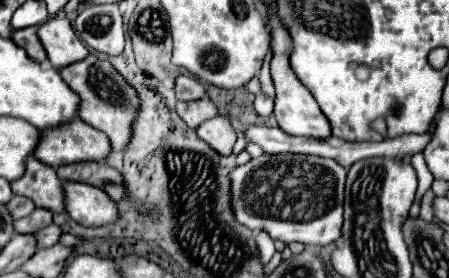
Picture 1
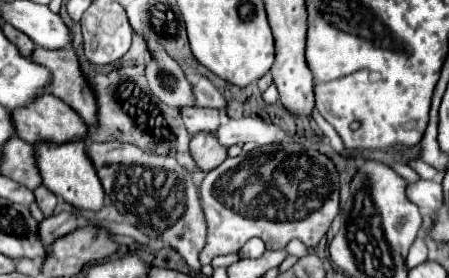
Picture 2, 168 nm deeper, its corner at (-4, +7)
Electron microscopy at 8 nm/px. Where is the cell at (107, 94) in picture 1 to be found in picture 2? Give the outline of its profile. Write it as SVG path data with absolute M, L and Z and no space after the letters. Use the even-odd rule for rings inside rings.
M37 47L33 61L49 67L53 73L53 83L47 91L73 107L87 125L97 125L97 93L93 93L75 49L49 51Z

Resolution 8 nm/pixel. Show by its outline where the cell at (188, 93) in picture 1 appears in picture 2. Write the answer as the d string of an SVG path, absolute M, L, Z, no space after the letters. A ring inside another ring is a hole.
M199 77L199 81L191 85L193 85L193 95L195 95L195 105L217 107L221 111L227 107L227 101L223 99L223 95L213 87L213 83L207 77Z

